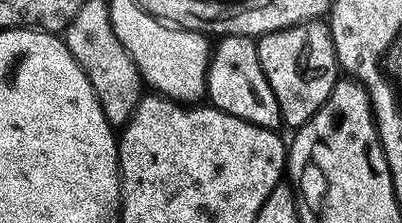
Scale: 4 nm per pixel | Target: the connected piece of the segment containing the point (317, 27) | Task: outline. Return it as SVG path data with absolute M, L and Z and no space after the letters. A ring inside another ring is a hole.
M324 22L298 24L294 28L259 37L258 58L262 62L262 70L266 70L266 79L274 95L278 97L278 106L282 106L284 124L292 130L307 126L310 118L330 102L334 86L342 79L332 30Z

